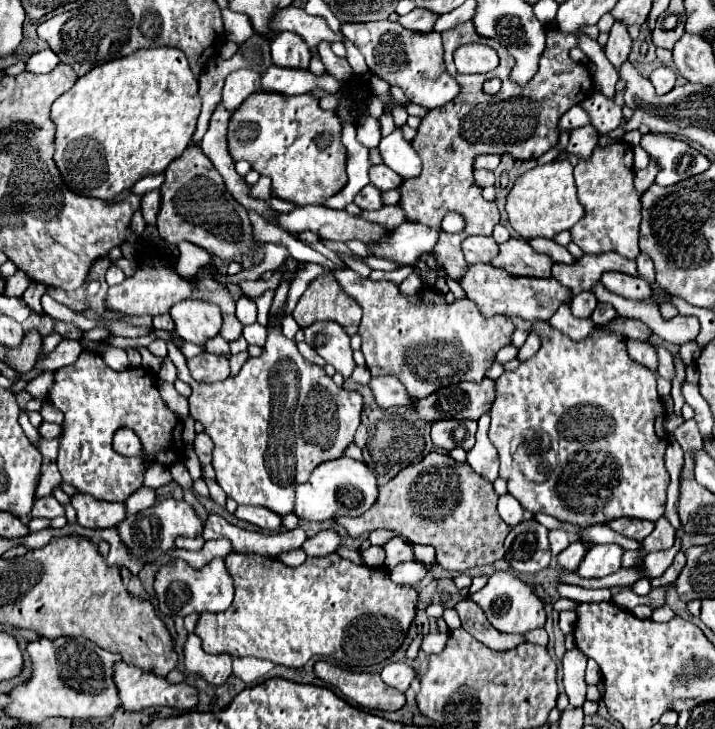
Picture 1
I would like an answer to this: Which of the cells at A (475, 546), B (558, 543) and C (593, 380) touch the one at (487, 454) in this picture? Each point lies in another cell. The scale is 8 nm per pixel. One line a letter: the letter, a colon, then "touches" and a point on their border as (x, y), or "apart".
A: touches (477, 472)
B: apart
C: touches (493, 444)

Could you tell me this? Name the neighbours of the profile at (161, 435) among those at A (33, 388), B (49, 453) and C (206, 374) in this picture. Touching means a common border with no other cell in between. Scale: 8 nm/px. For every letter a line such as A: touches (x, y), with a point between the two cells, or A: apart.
A: touches (49, 386)
B: touches (57, 450)
C: apart

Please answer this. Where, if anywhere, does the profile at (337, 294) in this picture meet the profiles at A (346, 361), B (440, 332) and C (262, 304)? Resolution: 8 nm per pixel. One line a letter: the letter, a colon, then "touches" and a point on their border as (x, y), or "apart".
A: touches (329, 320)
B: touches (352, 298)
C: apart

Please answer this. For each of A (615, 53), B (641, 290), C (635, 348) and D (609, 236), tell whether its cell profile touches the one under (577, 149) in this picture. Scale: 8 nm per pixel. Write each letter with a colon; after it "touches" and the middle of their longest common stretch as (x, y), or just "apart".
A: apart
B: apart
C: apart
D: touches (590, 155)

